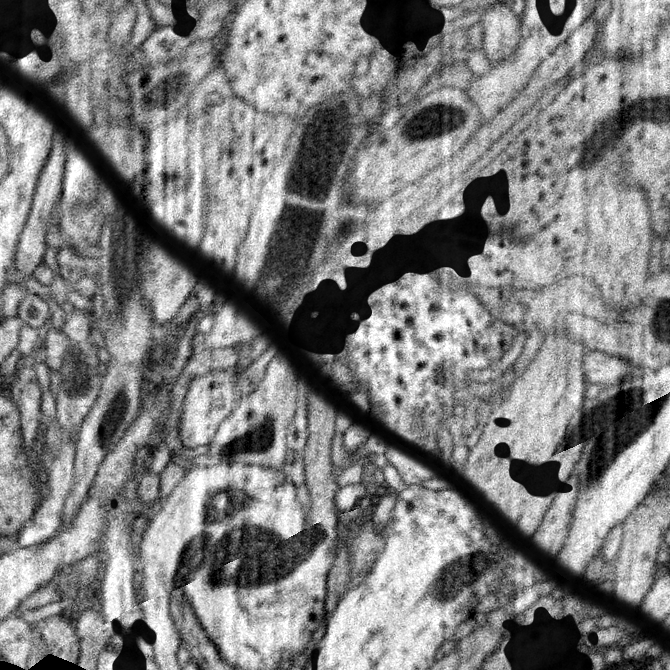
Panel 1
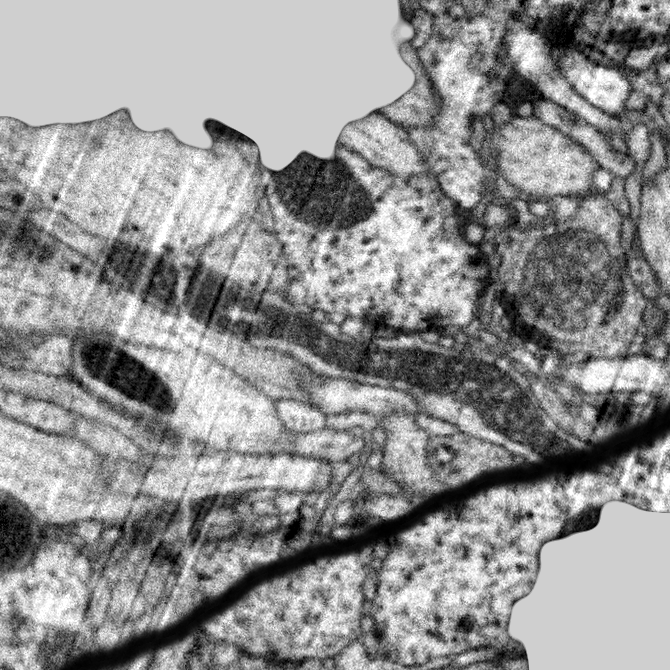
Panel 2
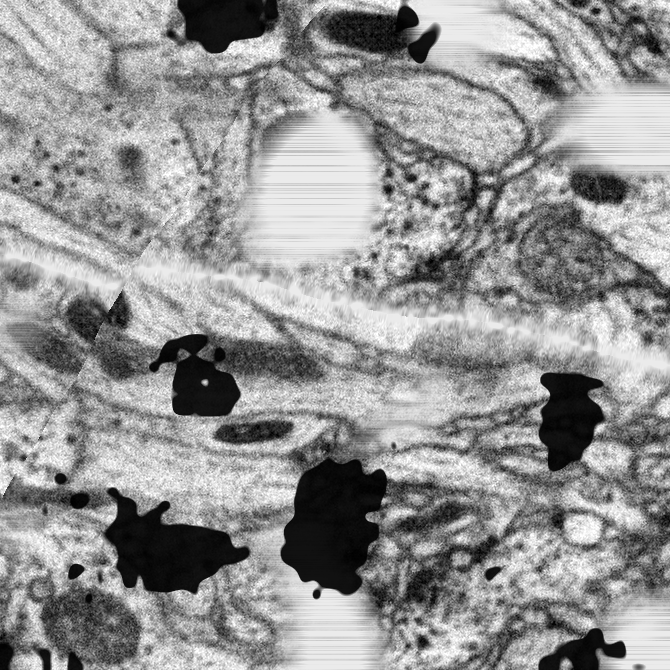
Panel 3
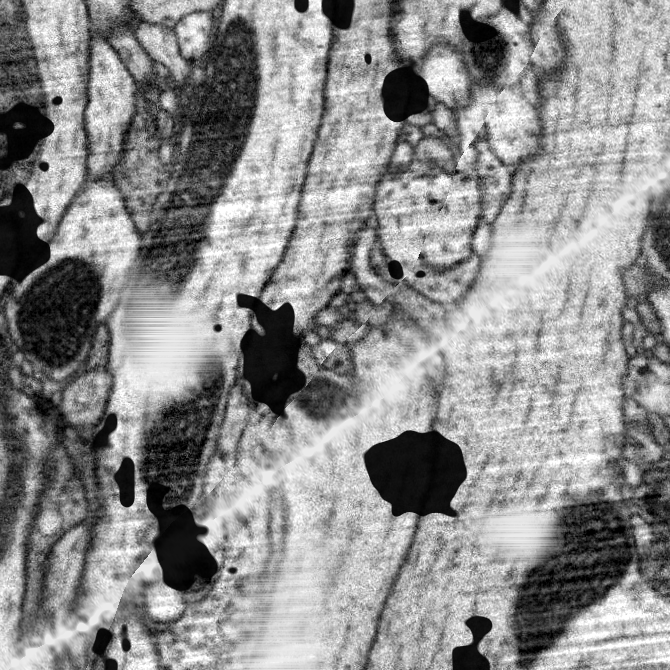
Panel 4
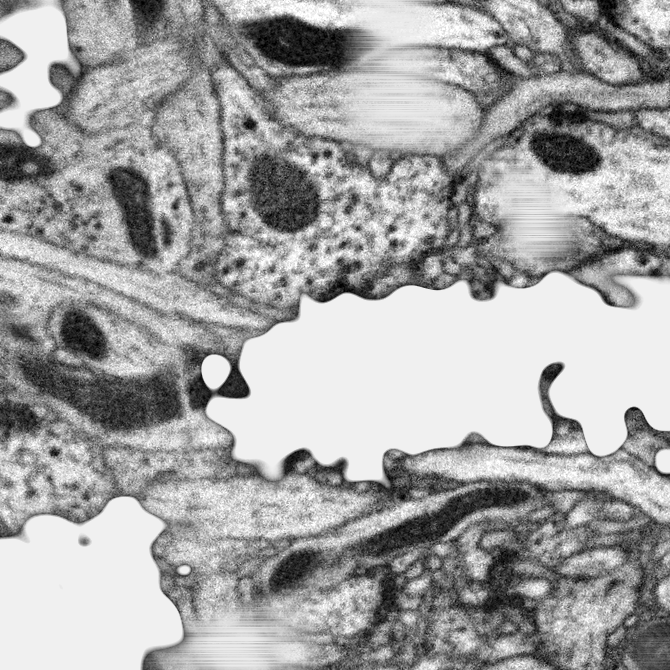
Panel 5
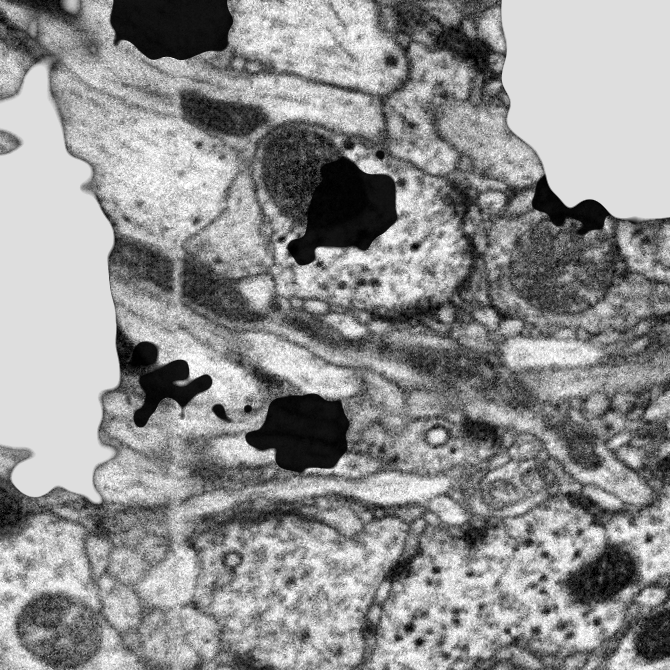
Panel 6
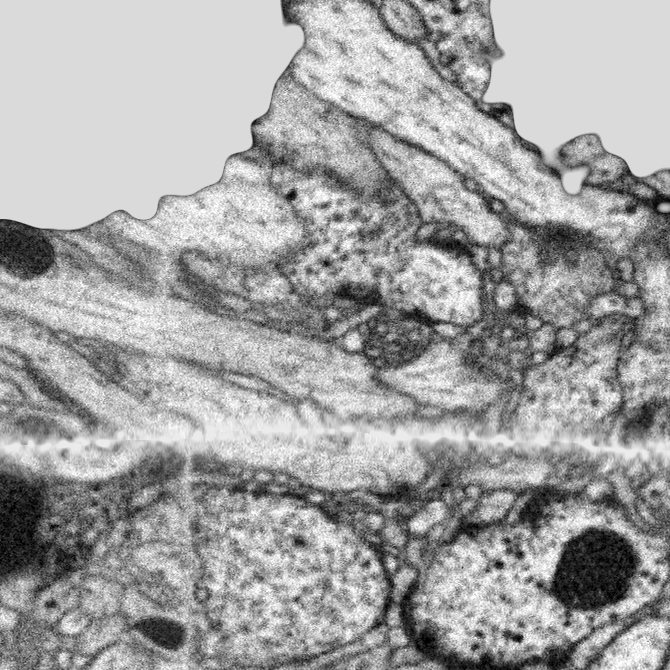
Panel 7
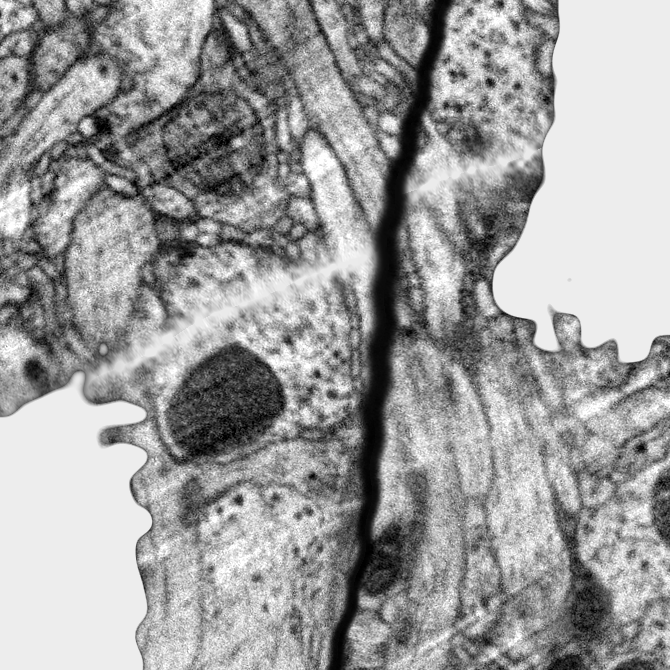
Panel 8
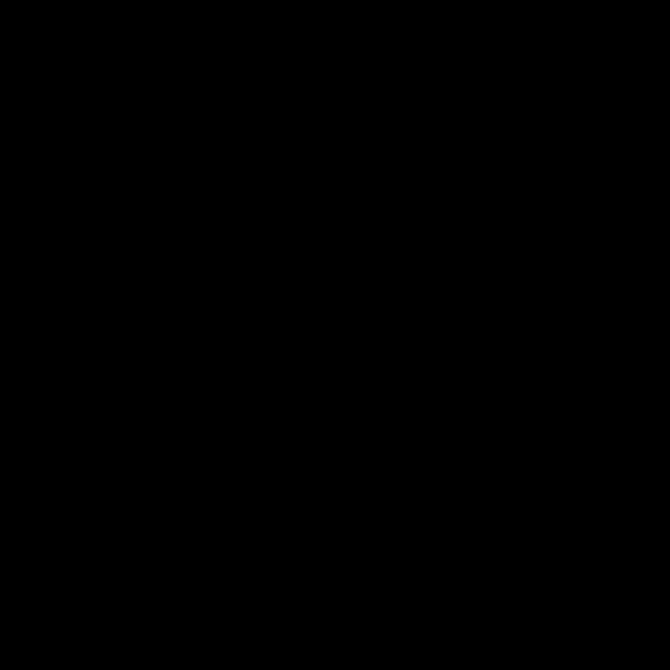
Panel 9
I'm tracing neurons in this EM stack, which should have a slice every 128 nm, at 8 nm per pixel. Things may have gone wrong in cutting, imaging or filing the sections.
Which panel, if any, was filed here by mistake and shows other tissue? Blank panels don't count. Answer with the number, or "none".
4

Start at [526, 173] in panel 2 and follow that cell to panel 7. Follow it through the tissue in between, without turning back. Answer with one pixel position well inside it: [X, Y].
[587, 155]

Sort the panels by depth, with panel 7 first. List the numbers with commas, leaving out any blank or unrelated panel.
7, 2, 6, 8, 3, 5, 1

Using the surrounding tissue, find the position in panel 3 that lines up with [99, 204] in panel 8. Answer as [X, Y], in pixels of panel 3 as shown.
[530, 131]

